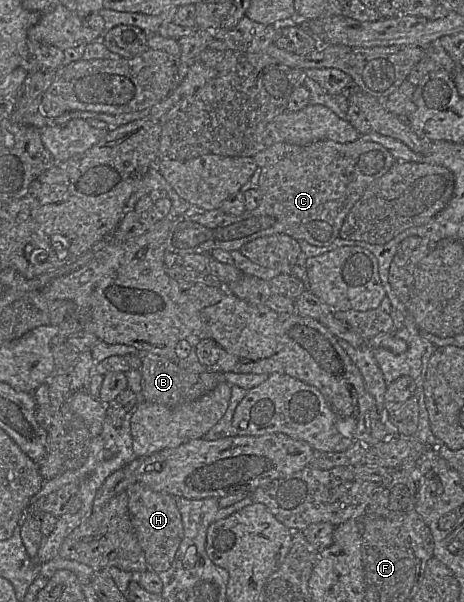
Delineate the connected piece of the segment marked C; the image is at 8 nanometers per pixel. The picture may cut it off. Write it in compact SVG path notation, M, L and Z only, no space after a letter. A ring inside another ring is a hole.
M357 139L339 143L333 140L318 140L308 145L284 142L273 143L253 156L261 169L258 190L261 194L259 205L241 215L227 214L220 208L193 216L180 215L173 218L166 240L166 251L182 256L190 253L209 254L214 249L228 252L239 250L245 243L262 236L286 234L296 240L305 240L314 246L328 246L339 235L347 214L360 199L366 188L386 174L396 162L394 156L382 145Z

